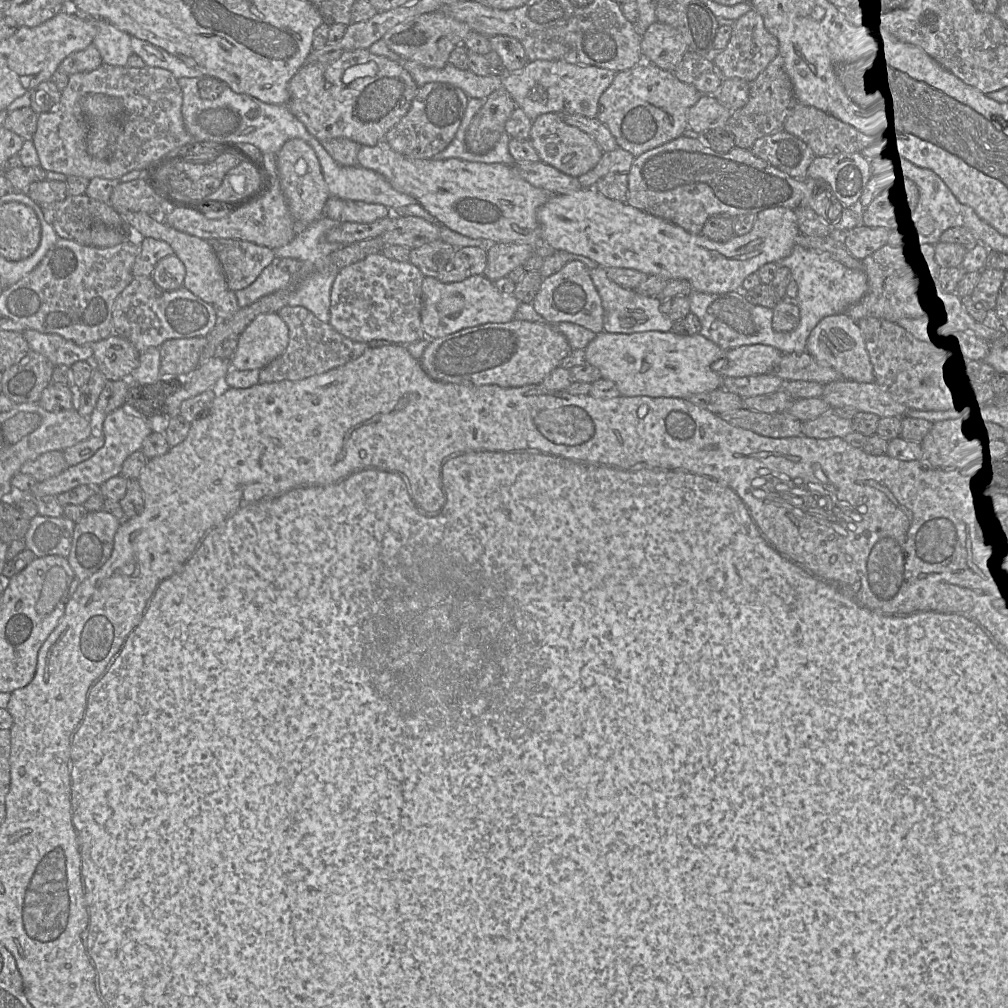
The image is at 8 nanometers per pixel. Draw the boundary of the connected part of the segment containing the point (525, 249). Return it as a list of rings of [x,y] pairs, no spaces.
[[[515,242],[490,243],[483,275],[493,282],[508,276],[512,270],[535,255],[535,248],[536,245]]]

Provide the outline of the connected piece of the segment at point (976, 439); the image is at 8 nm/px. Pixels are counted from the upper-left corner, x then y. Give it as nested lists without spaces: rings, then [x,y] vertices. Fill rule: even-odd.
[[[959,420],[935,422],[921,442],[921,462],[932,469],[966,469],[969,461],[981,454],[985,444],[979,433],[979,426]]]

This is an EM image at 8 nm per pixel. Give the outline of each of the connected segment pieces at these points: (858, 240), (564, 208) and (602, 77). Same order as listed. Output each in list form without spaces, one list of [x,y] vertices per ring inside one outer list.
[[[859,224],[842,234],[842,241],[849,253],[858,260],[874,253],[887,243],[887,231]]]
[[[581,188],[577,191],[571,192],[569,194],[551,194],[549,199],[545,204],[543,204],[537,211],[537,219],[541,228],[541,240],[544,244],[556,249],[557,251],[570,252],[572,254],[579,254],[588,257],[595,261],[599,266],[604,268],[629,268],[638,270],[647,274],[648,276],[657,275],[661,276],[667,280],[677,280],[684,279],[690,282],[693,291],[710,293],[710,294],[723,294],[735,290],[741,290],[743,281],[747,276],[755,273],[760,267],[771,262],[778,262],[785,257],[788,257],[795,246],[795,239],[800,233],[797,225],[797,218],[794,210],[785,207],[776,207],[765,209],[758,214],[756,214],[754,225],[747,234],[745,235],[734,235],[727,242],[715,242],[702,234],[694,235],[678,225],[675,225],[663,218],[657,217],[655,215],[644,212],[637,209],[626,202],[620,202],[615,199],[610,199],[604,196],[602,193],[598,192],[595,188]]]
[[[535,60],[528,62],[521,70],[505,75],[502,87],[531,120],[545,113],[595,118],[600,96],[611,85],[615,74],[614,71],[596,66],[561,60]]]

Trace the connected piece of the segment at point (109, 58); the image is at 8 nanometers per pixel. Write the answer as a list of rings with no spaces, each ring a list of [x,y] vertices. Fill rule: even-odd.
[[[106,20],[97,21],[97,33],[92,43],[98,49],[102,61],[113,66],[125,66],[133,54],[131,36]]]

